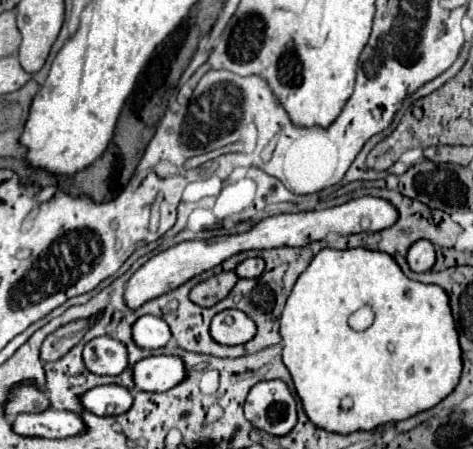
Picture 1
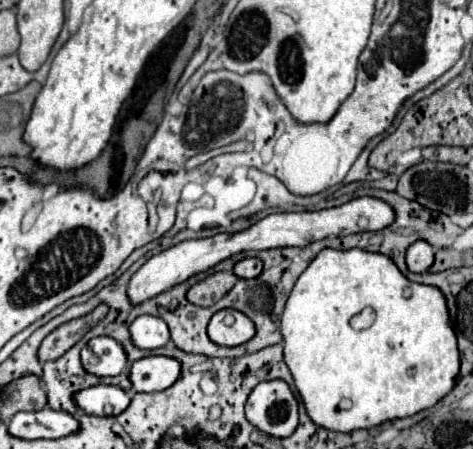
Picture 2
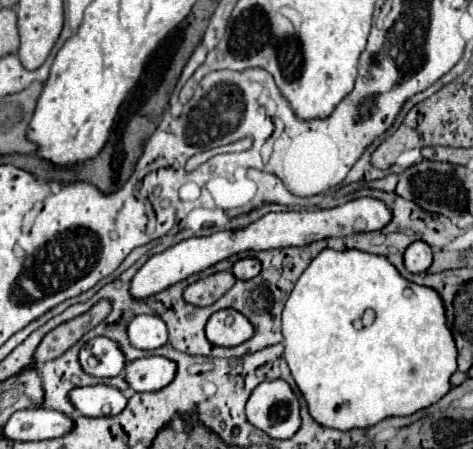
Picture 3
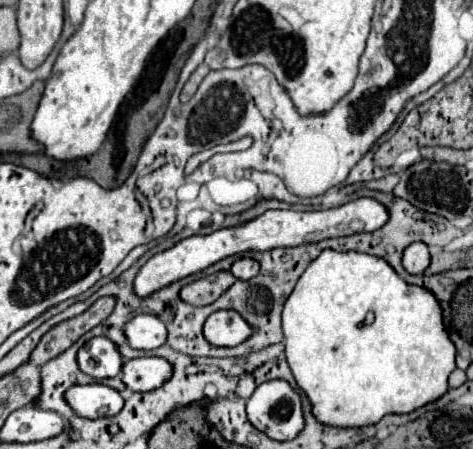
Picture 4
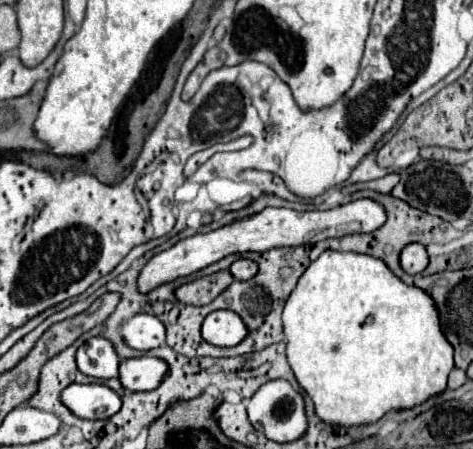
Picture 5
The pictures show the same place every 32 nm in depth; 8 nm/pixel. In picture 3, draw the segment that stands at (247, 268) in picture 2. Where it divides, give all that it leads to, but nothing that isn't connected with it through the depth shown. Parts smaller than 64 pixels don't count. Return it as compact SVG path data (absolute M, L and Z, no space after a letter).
M242 258L242 260L238 260L234 264L232 272L240 280L250 280L250 278L254 278L254 276L260 274L260 268L262 268L260 260L256 260L256 258Z

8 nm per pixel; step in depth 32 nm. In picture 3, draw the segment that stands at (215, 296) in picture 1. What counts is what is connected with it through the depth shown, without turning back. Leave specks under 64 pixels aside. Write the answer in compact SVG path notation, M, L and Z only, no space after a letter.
M216 272L212 276L206 276L204 280L190 284L184 290L184 300L194 306L210 306L220 300L220 296L224 296L224 292L228 292L234 282L236 276L232 276L232 272Z

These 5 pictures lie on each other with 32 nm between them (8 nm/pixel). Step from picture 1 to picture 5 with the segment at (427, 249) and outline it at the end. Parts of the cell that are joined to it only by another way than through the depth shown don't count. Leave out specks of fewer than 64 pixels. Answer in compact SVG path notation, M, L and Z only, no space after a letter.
M408 244L400 254L400 266L408 274L422 274L428 266L428 252L424 244Z

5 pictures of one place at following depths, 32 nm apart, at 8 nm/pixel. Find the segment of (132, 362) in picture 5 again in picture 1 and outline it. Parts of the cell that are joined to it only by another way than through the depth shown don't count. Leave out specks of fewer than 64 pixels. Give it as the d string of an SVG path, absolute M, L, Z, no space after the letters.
M148 356L134 366L134 384L144 392L166 392L186 376L178 356Z

